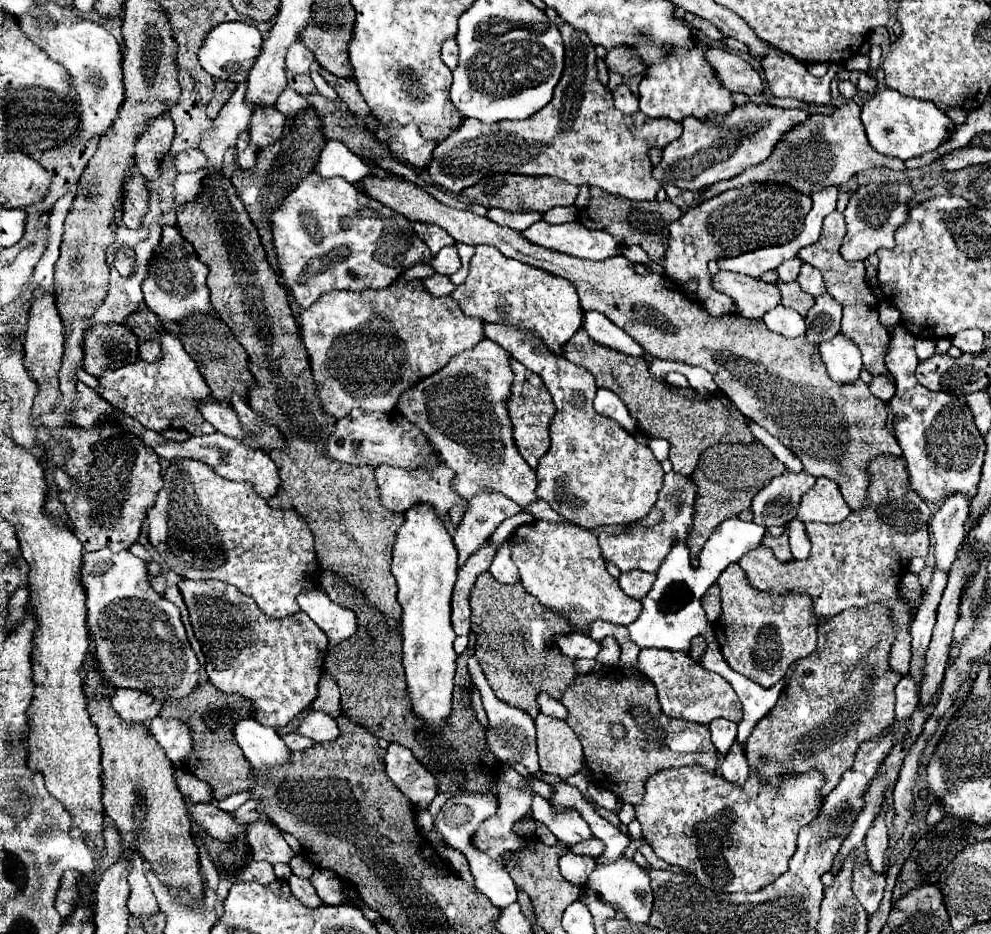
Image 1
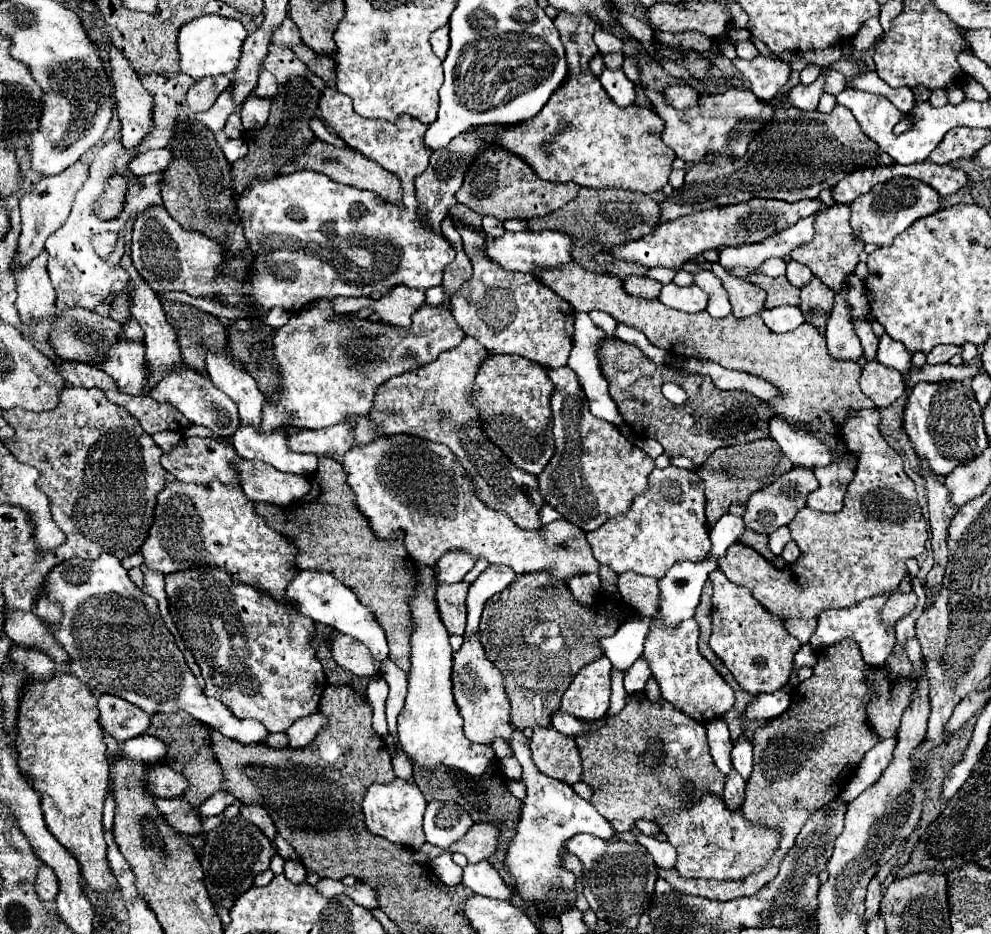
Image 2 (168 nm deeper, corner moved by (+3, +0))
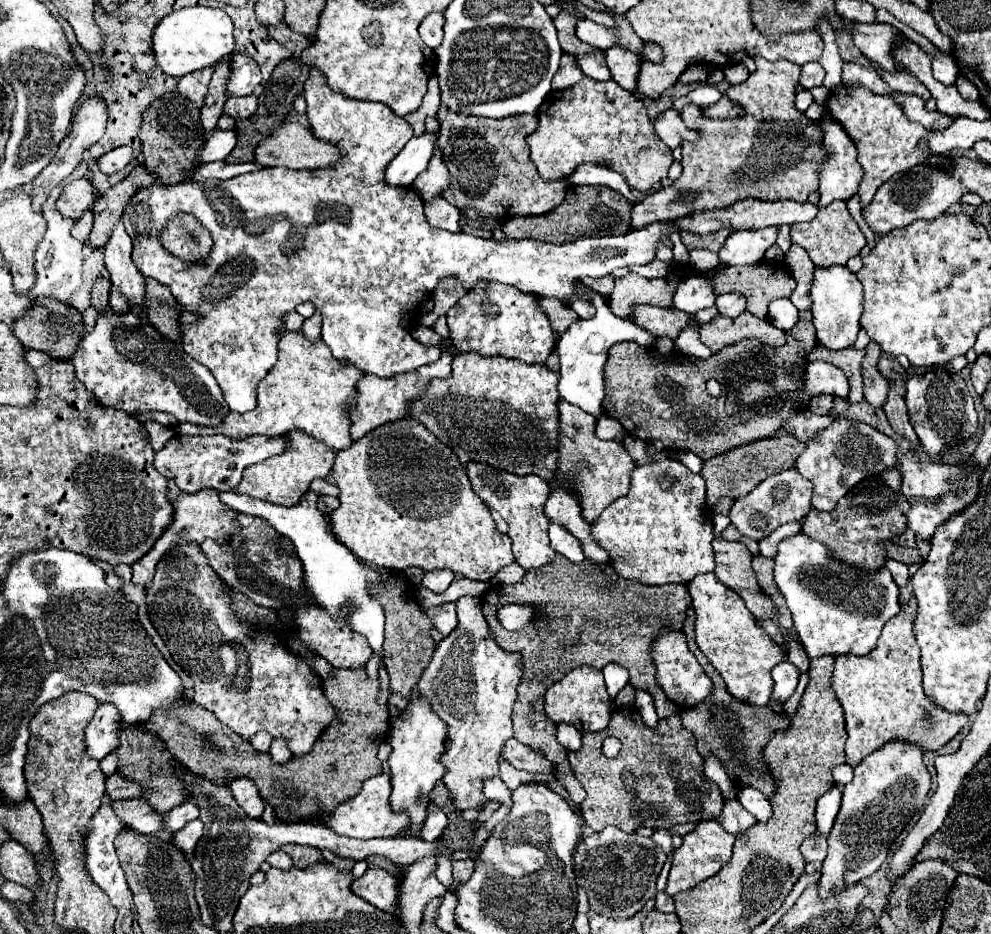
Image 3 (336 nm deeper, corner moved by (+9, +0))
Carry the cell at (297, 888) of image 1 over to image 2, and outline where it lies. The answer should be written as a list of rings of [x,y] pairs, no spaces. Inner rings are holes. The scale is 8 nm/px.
[[[286,860],[284,862],[284,876],[294,884],[302,884],[306,880],[306,868],[302,866],[300,860]]]

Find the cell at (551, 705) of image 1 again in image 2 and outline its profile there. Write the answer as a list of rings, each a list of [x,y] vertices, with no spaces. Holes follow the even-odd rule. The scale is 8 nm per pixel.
[[[556,712],[554,714],[554,720],[552,720],[552,726],[558,730],[558,732],[562,732],[562,734],[566,734],[566,736],[582,736],[582,734],[586,734],[586,732],[590,732],[592,728],[594,728],[594,724],[588,724],[588,722],[580,722],[578,718],[574,718],[574,716],[570,716],[570,714],[564,714],[564,712]]]

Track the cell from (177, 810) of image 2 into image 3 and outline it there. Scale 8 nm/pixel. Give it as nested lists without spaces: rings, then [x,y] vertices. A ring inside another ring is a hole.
[[[142,798],[116,800],[112,806],[116,810],[116,816],[138,834],[156,834],[164,828],[162,814],[154,812],[154,808],[150,808],[150,804]]]

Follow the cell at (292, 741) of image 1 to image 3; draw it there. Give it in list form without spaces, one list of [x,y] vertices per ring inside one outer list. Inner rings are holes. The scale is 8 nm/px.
[[[258,732],[256,736],[252,736],[250,738],[250,744],[258,750],[258,752],[268,752],[268,748],[270,748],[270,744],[272,744],[272,736],[268,736],[268,732]]]

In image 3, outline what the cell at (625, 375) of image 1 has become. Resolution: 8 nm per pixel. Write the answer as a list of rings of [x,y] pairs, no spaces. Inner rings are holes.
[[[800,312],[800,320],[798,320],[798,324],[796,324],[792,330],[786,332],[786,340],[788,340],[788,342],[786,342],[784,346],[780,346],[780,348],[762,346],[762,344],[758,344],[758,342],[754,342],[754,340],[740,340],[738,344],[734,344],[734,346],[730,346],[730,348],[724,348],[722,352],[712,354],[712,356],[706,358],[706,360],[694,360],[694,362],[690,362],[688,358],[684,358],[684,356],[680,356],[680,354],[660,356],[656,350],[644,348],[644,346],[640,346],[640,344],[636,344],[636,342],[620,342],[620,344],[614,344],[614,346],[608,350],[608,360],[606,360],[606,366],[604,366],[604,380],[606,380],[606,398],[604,398],[604,404],[602,404],[602,406],[604,406],[604,414],[610,416],[610,418],[616,418],[616,420],[626,428],[626,432],[628,432],[630,436],[634,436],[634,438],[640,438],[640,440],[644,440],[644,442],[648,442],[648,444],[660,440],[666,450],[690,450],[690,452],[696,452],[696,456],[700,456],[702,460],[710,460],[710,458],[716,456],[716,454],[722,454],[722,452],[732,450],[732,448],[738,448],[738,446],[742,446],[742,444],[750,444],[750,442],[760,440],[760,438],[770,438],[770,436],[780,428],[782,420],[788,418],[788,416],[792,416],[792,412],[796,412],[796,410],[800,408],[798,402],[786,402],[786,404],[784,404],[782,400],[776,398],[776,392],[790,392],[790,390],[802,388],[802,378],[792,380],[792,378],[788,376],[788,372],[792,370],[792,364],[794,364],[808,348],[814,348],[814,344],[816,344],[816,330],[814,330],[812,314],[810,314],[810,312]],[[710,378],[716,378],[716,380],[722,384],[722,392],[720,392],[718,398],[708,396],[708,392],[706,392],[706,388],[704,388],[706,380],[710,380]]]

